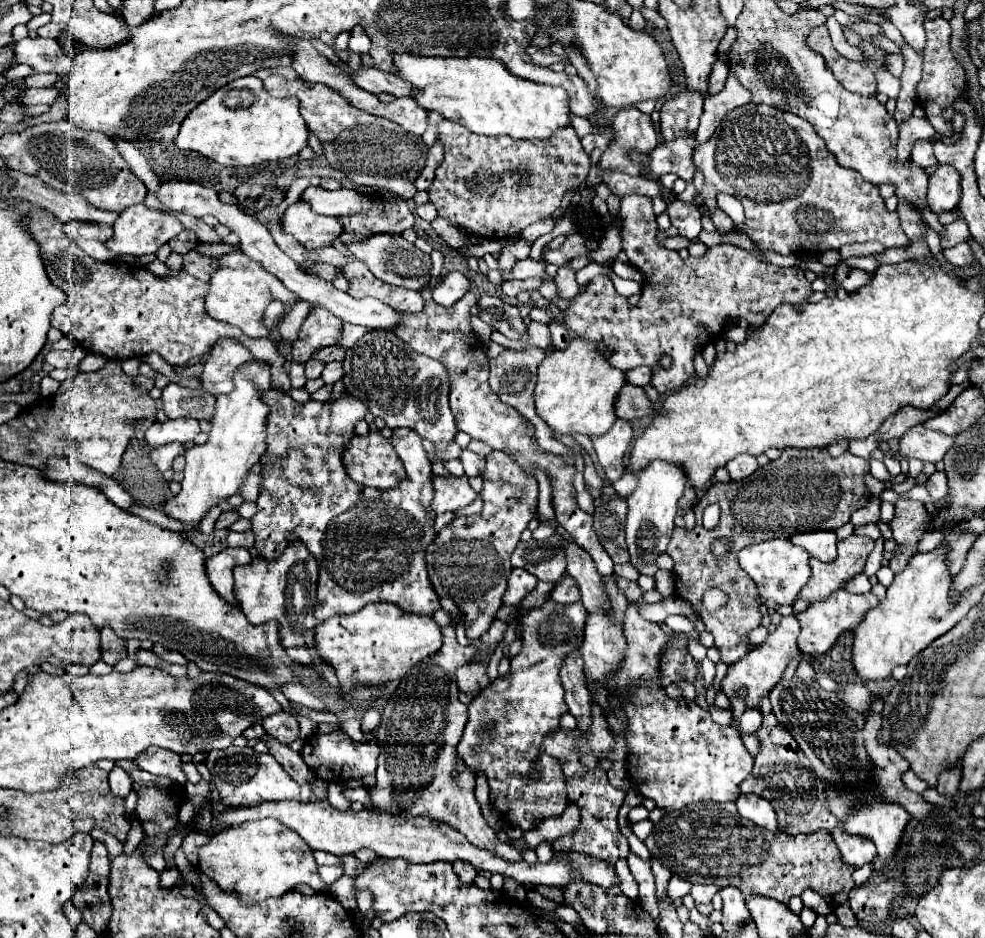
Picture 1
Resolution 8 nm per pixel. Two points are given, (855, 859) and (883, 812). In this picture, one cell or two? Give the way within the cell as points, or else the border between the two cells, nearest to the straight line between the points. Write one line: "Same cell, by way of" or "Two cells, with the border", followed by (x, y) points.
Two cells, with the border (841, 825), (847, 833), (855, 834), (856, 836), (861, 836), (870, 839), (876, 845), (877, 857)

